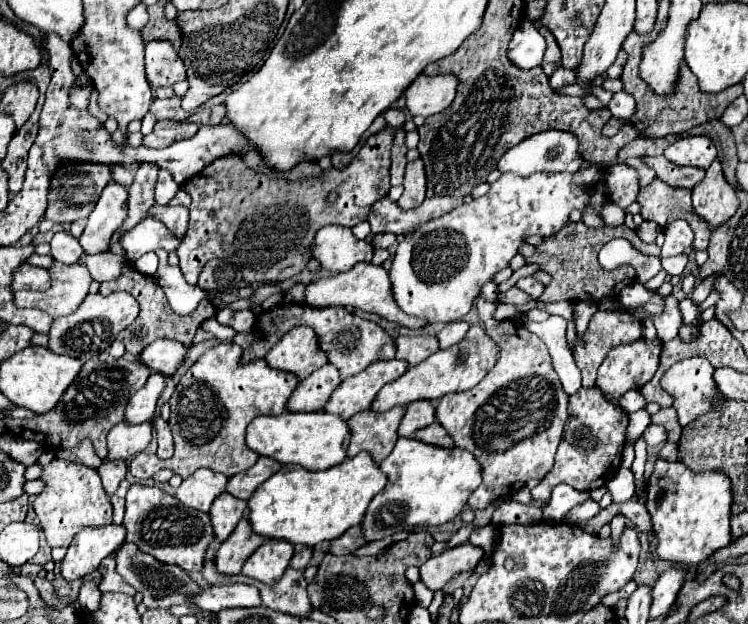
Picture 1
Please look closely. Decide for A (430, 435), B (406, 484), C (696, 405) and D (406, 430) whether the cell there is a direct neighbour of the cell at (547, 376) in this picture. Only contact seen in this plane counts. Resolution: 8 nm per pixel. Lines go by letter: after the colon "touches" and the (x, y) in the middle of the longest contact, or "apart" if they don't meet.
A: touches (446, 432)
B: touches (480, 466)
C: apart
D: touches (435, 411)

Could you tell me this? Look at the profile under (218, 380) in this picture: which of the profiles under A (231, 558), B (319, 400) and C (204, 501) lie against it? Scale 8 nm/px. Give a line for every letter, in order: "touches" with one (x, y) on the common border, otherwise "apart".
A: apart
B: touches (291, 394)
C: touches (209, 469)

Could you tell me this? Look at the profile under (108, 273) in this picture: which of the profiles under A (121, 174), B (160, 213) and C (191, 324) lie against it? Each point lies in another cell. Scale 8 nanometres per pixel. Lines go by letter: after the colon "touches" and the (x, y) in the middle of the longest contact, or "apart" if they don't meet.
A: apart
B: apart
C: touches (112, 279)

